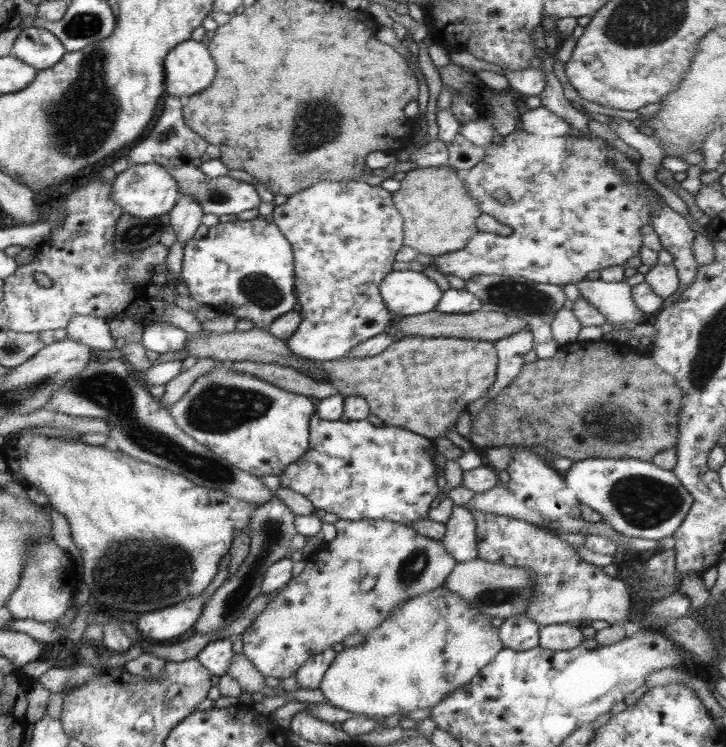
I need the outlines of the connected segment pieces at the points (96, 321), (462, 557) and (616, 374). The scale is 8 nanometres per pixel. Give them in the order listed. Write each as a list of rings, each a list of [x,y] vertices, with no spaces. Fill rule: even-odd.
[[[75,316],[69,320],[66,331],[66,338],[79,344],[88,346],[90,350],[98,350],[105,354],[118,346],[109,333],[106,320],[91,316]]]
[[[453,505],[440,543],[457,563],[477,558],[475,519],[463,506]]]
[[[613,339],[575,340],[573,342],[561,341],[553,356],[547,359],[537,359],[533,362],[525,363],[519,374],[504,386],[504,389],[493,399],[487,401],[485,406],[475,417],[471,417],[470,440],[475,446],[481,448],[491,448],[500,446],[510,447],[531,447],[534,445],[543,446],[556,457],[565,456],[569,460],[581,460],[581,458],[635,458],[641,462],[649,462],[659,452],[673,449],[678,437],[678,412],[682,407],[682,396],[684,392],[676,385],[676,380],[672,374],[667,374],[661,370],[649,358],[648,353],[643,353],[637,347],[632,347],[627,342],[615,341]]]

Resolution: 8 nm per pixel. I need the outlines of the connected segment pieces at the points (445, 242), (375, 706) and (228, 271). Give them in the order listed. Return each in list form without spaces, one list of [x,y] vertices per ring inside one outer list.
[[[445,165],[410,168],[400,181],[401,187],[391,193],[391,201],[402,218],[402,245],[417,254],[437,257],[462,250],[468,239],[477,234],[475,220],[480,216],[479,206],[467,194],[462,175]]]
[[[445,585],[438,586],[429,592],[423,594],[413,595],[411,598],[405,599],[402,603],[394,606],[385,618],[378,622],[378,625],[369,632],[364,634],[364,639],[353,648],[343,647],[342,651],[336,653],[333,662],[330,663],[329,668],[325,670],[321,684],[318,690],[323,694],[323,698],[327,703],[334,708],[353,713],[354,715],[372,716],[391,716],[397,712],[409,711],[425,711],[436,706],[443,698],[447,697],[453,690],[464,686],[466,682],[471,681],[473,676],[478,674],[481,668],[494,660],[495,655],[502,649],[501,639],[498,637],[498,628],[491,625],[491,617],[484,615],[481,611],[475,610],[469,606],[460,596],[457,596],[453,591],[450,591]]]
[[[259,216],[217,223],[199,240],[189,240],[183,248],[180,276],[193,300],[209,305],[217,315],[249,320],[255,329],[266,329],[275,318],[298,308],[291,246],[274,223]]]

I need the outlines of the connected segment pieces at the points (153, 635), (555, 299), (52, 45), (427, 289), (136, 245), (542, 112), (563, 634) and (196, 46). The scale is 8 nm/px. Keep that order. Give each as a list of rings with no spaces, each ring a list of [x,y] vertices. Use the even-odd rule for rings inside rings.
[[[229,569],[218,570],[208,588],[200,596],[186,598],[167,608],[141,614],[137,620],[137,630],[151,640],[166,641],[191,630],[199,616],[204,600],[230,575]]]
[[[482,274],[466,280],[462,288],[481,301],[481,310],[513,316],[527,322],[532,334],[532,349],[556,336],[556,314],[564,301],[562,290],[557,285],[537,284],[520,276]]]
[[[31,26],[17,35],[9,54],[38,71],[59,62],[64,52],[54,34],[42,27]]]
[[[392,270],[378,286],[388,312],[402,317],[433,311],[442,291],[422,272]]]
[[[122,214],[113,232],[113,250],[123,254],[141,252],[158,244],[163,232],[170,233],[169,216],[161,214],[155,218],[135,218]]]
[[[542,106],[527,109],[520,114],[521,129],[537,137],[559,137],[567,133],[570,126],[550,110]]]
[[[552,624],[542,626],[538,632],[538,646],[547,650],[575,648],[582,641],[581,630],[576,624]]]
[[[192,39],[181,41],[169,50],[163,66],[164,90],[182,100],[209,86],[216,71],[207,47]]]

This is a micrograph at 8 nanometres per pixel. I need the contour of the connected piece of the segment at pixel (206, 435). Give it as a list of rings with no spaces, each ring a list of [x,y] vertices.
[[[218,361],[207,374],[200,376],[176,402],[167,406],[179,430],[223,458],[233,467],[262,477],[278,474],[287,466],[297,462],[309,448],[308,422],[314,413],[309,396],[295,394],[259,380],[252,374],[237,374]]]

